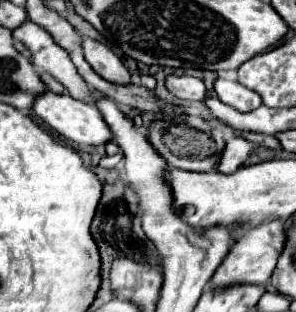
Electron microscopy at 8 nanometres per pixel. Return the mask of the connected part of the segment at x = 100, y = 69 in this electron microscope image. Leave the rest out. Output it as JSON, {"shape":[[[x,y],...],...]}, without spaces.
{"shape":[[[83,39],[83,51],[85,51],[87,63],[103,79],[113,81],[113,83],[121,83],[121,85],[131,81],[129,71],[123,67],[119,57],[107,45],[103,45],[95,39]]]}

